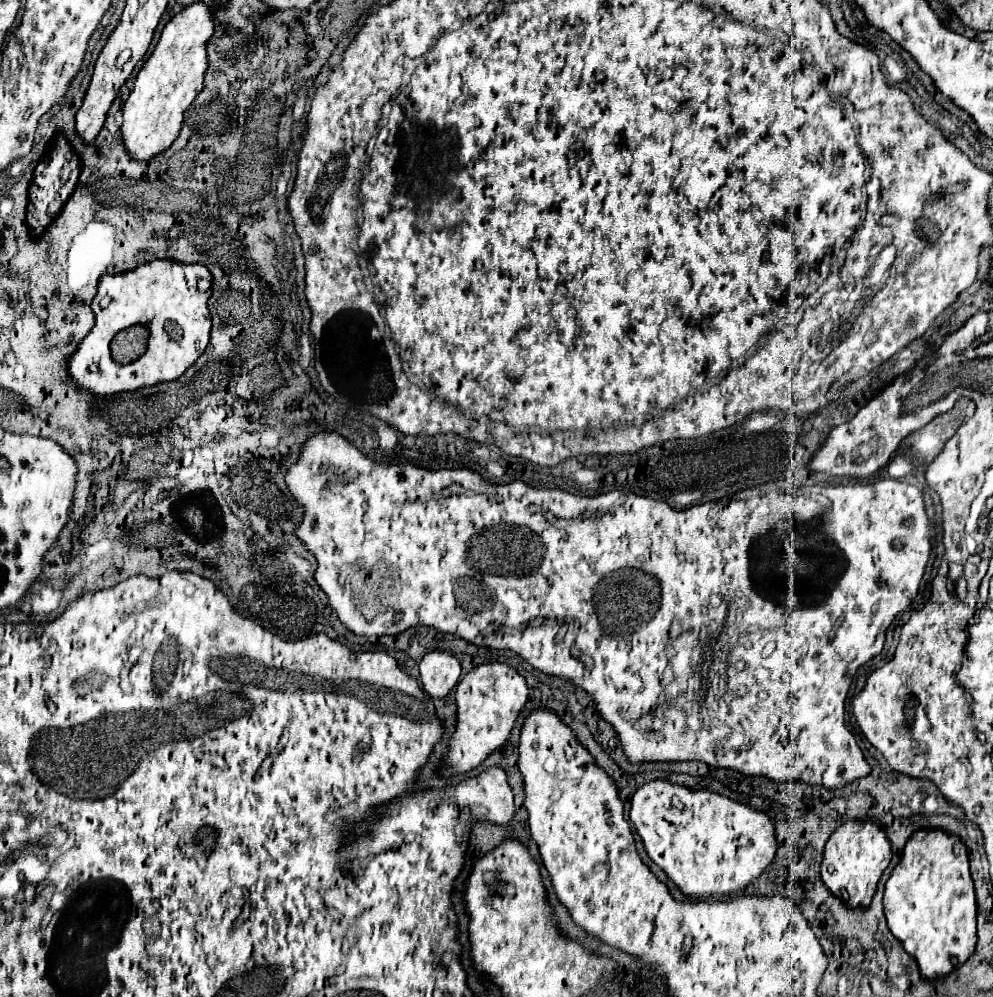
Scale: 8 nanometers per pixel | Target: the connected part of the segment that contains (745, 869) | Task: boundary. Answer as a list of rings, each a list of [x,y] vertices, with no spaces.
[[[662,779],[650,781],[636,791],[631,799],[629,820],[642,837],[650,859],[684,891],[684,895],[692,897],[728,895],[746,887],[752,879],[762,875],[778,849],[774,825],[762,811],[712,791],[688,791]]]

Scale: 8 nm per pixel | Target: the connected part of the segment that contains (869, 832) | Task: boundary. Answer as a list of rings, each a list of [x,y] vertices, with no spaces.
[[[846,821],[840,829],[832,833],[832,837],[826,843],[820,875],[830,893],[842,899],[844,905],[848,905],[850,909],[868,907],[890,859],[892,859],[892,845],[880,825],[872,821],[866,823]]]

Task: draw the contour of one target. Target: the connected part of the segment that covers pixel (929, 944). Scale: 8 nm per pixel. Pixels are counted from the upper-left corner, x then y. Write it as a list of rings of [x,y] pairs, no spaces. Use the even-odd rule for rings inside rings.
[[[918,831],[914,833],[900,857],[900,863],[892,869],[892,875],[884,889],[884,913],[888,929],[904,945],[906,953],[916,959],[920,975],[926,981],[936,981],[950,975],[958,965],[966,963],[976,949],[976,897],[974,883],[968,867],[968,853],[960,837],[946,831]]]

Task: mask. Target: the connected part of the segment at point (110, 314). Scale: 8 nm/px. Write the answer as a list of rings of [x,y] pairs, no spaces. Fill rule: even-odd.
[[[154,259],[150,263],[136,267],[134,271],[102,277],[100,287],[98,287],[98,295],[92,301],[92,309],[96,313],[96,325],[92,327],[88,337],[80,343],[80,347],[72,355],[72,359],[68,359],[70,377],[74,381],[78,381],[80,387],[86,387],[88,391],[92,391],[96,395],[110,395],[110,393],[120,393],[120,391],[128,391],[128,389],[142,389],[142,387],[156,385],[162,381],[176,381],[204,353],[208,339],[210,339],[212,317],[208,311],[208,299],[210,299],[212,291],[198,289],[198,283],[202,279],[206,279],[208,275],[210,275],[208,267],[204,267],[200,263],[178,263],[174,259]],[[134,323],[142,323],[150,329],[148,349],[140,359],[126,363],[126,365],[118,365],[112,359],[110,341],[114,339],[114,335],[118,331],[122,331]],[[168,323],[172,323],[176,327],[176,331],[170,333]]]

